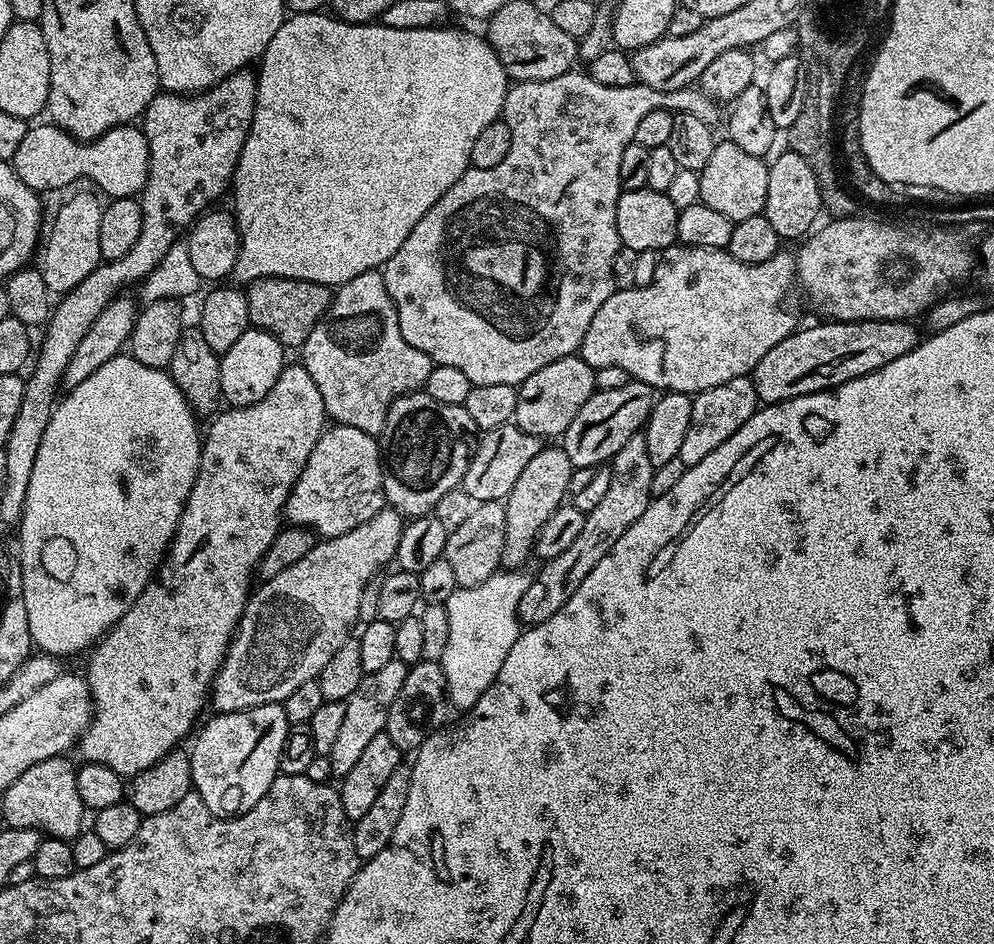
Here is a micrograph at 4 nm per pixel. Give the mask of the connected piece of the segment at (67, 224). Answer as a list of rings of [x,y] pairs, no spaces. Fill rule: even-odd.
[[[80,192],[77,196],[70,197],[57,210],[56,217],[52,220],[52,229],[49,232],[47,229],[46,239],[39,253],[41,256],[38,269],[52,294],[63,294],[74,290],[74,286],[81,284],[102,263],[98,246],[98,229],[102,227],[104,210],[101,197],[96,196],[91,196],[88,192]]]

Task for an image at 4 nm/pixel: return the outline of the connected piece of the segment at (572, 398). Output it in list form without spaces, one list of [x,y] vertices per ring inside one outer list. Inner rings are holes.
[[[579,354],[558,358],[542,366],[542,370],[534,370],[530,378],[526,378],[518,385],[514,423],[522,430],[526,430],[526,434],[534,434],[541,438],[563,437],[570,422],[574,422],[578,410],[586,406],[586,402],[595,391],[597,391],[595,368],[591,368]]]

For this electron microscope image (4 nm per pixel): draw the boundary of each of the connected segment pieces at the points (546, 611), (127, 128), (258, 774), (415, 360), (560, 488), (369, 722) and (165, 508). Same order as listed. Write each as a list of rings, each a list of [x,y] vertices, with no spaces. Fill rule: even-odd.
[[[643,435],[632,436],[630,442],[626,442],[626,446],[622,446],[622,450],[618,450],[618,454],[612,456],[610,467],[612,470],[610,487],[602,497],[602,502],[598,502],[598,506],[594,506],[594,510],[590,510],[585,515],[578,538],[574,538],[574,543],[563,554],[558,554],[558,558],[543,561],[539,565],[540,573],[529,579],[526,594],[522,594],[516,611],[516,617],[520,619],[521,625],[538,626],[547,620],[555,620],[557,614],[563,612],[566,605],[570,603],[574,590],[578,590],[582,586],[582,582],[588,580],[590,570],[594,570],[594,566],[598,566],[598,562],[602,562],[602,558],[606,558],[606,554],[610,554],[614,542],[618,542],[618,538],[622,538],[622,534],[626,534],[626,530],[630,530],[630,526],[634,522],[638,522],[638,518],[642,518],[642,514],[646,514],[646,506],[653,499],[650,482],[654,478],[656,468],[650,462],[650,454],[646,454],[646,442]]]
[[[45,122],[29,127],[10,166],[19,180],[38,194],[64,188],[84,177],[94,180],[101,189],[98,190],[111,199],[135,197],[143,191],[149,176],[149,144],[143,129],[134,124],[111,128],[93,141],[80,141],[64,129]]]
[[[283,703],[259,704],[213,717],[204,729],[201,727],[195,733],[196,745],[190,748],[192,786],[213,816],[243,816],[270,790],[270,782],[280,772],[282,742],[286,742],[290,725]]]
[[[383,271],[363,272],[335,289],[326,314],[310,330],[302,349],[304,369],[322,394],[324,411],[337,425],[345,424],[379,437],[386,414],[400,396],[423,389],[433,362],[402,338],[396,303],[386,290]]]
[[[541,447],[534,459],[522,469],[518,482],[514,482],[514,490],[510,490],[507,500],[503,501],[506,510],[506,542],[502,550],[501,565],[508,570],[520,570],[525,567],[528,559],[533,559],[534,545],[538,530],[565,503],[569,495],[568,487],[573,472],[570,458],[566,458],[563,447]]]
[[[395,659],[386,662],[386,666],[382,666],[379,670],[365,672],[362,682],[358,682],[358,690],[354,690],[350,699],[344,701],[346,714],[338,738],[334,742],[334,750],[330,750],[328,755],[332,763],[333,777],[343,778],[346,774],[350,774],[350,769],[365,752],[367,744],[374,739],[374,734],[387,729],[390,706],[394,706],[394,698],[398,698],[398,690],[402,690],[402,682],[406,678],[408,669],[409,665]]]
[[[121,354],[115,356],[110,362],[106,362],[100,366],[94,374],[90,374],[84,382],[74,386],[66,392],[66,395],[57,403],[56,409],[52,411],[50,418],[50,426],[46,426],[46,434],[42,434],[42,446],[38,446],[38,458],[34,458],[34,474],[30,474],[30,486],[26,490],[26,502],[24,503],[24,515],[20,517],[18,531],[20,531],[20,556],[18,552],[18,563],[20,565],[20,577],[22,578],[22,586],[24,587],[24,601],[26,602],[26,622],[28,629],[32,635],[33,645],[41,653],[57,658],[65,658],[64,656],[72,656],[75,652],[80,651],[82,648],[85,650],[91,649],[103,637],[104,633],[109,628],[113,628],[115,624],[122,618],[122,614],[126,614],[126,610],[130,610],[130,606],[134,606],[134,602],[142,594],[144,587],[150,583],[153,576],[156,575],[175,535],[176,528],[180,525],[180,515],[184,513],[186,502],[190,498],[190,490],[196,481],[198,474],[198,466],[200,465],[200,449],[202,447],[202,428],[199,428],[198,417],[193,412],[190,405],[186,402],[186,398],[182,394],[182,390],[178,390],[178,386],[172,377],[168,375],[167,371],[151,368],[150,366],[142,366],[142,362],[133,360],[131,355]]]

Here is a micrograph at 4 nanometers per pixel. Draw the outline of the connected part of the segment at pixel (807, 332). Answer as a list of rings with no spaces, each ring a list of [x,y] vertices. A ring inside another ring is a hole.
[[[855,320],[854,322],[846,322],[845,324],[839,322],[820,323],[824,324],[816,324],[813,328],[801,327],[799,330],[791,332],[786,338],[782,338],[782,342],[778,342],[778,346],[774,346],[774,350],[766,350],[766,355],[762,358],[762,362],[758,362],[758,366],[752,369],[750,379],[756,391],[757,401],[759,401],[761,405],[781,404],[784,400],[793,400],[794,398],[805,396],[811,392],[825,392],[828,388],[837,388],[842,382],[853,380],[859,376],[865,376],[874,370],[878,370],[882,366],[886,366],[890,362],[894,362],[894,358],[902,358],[902,354],[910,354],[910,350],[914,350],[922,339],[918,328],[918,333],[916,333],[915,323],[906,320]]]

